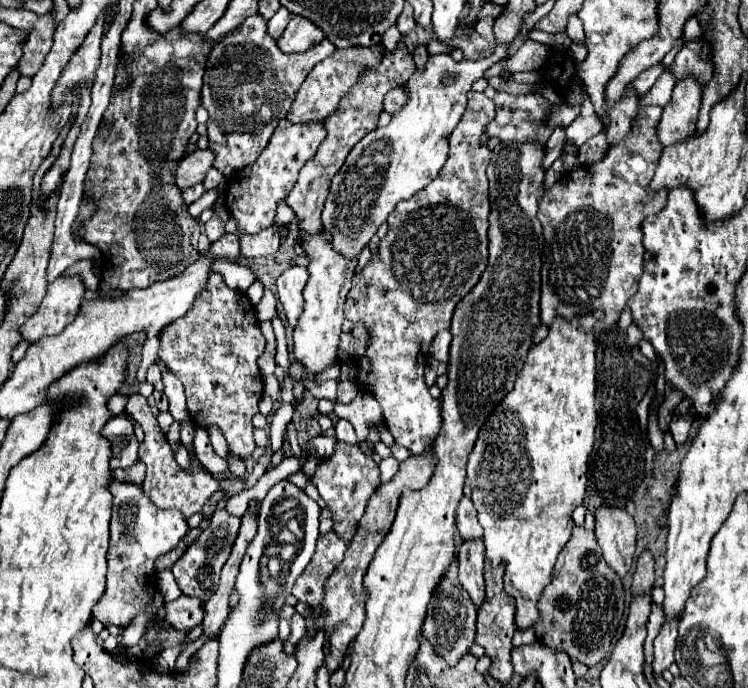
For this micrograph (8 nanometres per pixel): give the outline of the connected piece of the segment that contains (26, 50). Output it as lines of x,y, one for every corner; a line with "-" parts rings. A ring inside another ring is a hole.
49,15
39,17
35,29
31,31
25,47
23,47
23,57
19,61
19,73
21,77
33,77
37,69
41,69
51,43
53,43
53,33
55,33
55,23

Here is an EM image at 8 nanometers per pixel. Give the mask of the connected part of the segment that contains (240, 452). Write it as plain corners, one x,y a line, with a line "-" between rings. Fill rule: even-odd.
219,273
209,275
209,283
207,283
205,291
195,299
195,303
187,311
187,315
177,319
175,323
169,323
161,331
159,341
161,341
159,357
165,361
165,365
173,371
173,375
185,387
187,409
193,415
191,419
203,427
205,425
221,427
221,431
229,443
231,455
247,459
255,449
251,417
259,411
257,403
263,395
263,375
257,367
257,359
265,351
265,337
259,331
259,323
255,319
255,311
247,299
247,295
229,289

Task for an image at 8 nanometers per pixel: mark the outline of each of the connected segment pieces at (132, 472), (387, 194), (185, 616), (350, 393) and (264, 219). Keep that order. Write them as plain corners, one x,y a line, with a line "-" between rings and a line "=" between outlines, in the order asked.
137,461
133,467
129,469
115,469
113,471
113,479
115,481
121,481
121,483
135,483
135,485
141,485
143,483
143,477
145,477
145,465
141,461
=
445,53
429,57
425,71
415,71
407,81
409,101
405,107
393,115
387,127
377,127
353,147
345,167
333,177
321,215
323,227
331,237
329,243
345,259
357,259
395,205
413,197
437,177
447,159
449,135
465,111
467,93
473,81
481,79
483,71
493,63
495,59
491,57
479,59
473,67
467,67
467,61
453,67
455,61
=
181,595
179,599
165,603
165,619
181,631
191,631
203,621
203,609
201,609
203,599
193,599
187,595
=
341,381
337,391
337,403
351,403
357,395
357,385
353,381
=
283,119
277,125
275,133
271,135
265,151
257,157
257,161
227,177
225,205
231,211
233,219
237,221
239,233
259,233
275,225
277,205
287,199
301,167
309,159
313,159
323,139
325,139
323,123
289,123

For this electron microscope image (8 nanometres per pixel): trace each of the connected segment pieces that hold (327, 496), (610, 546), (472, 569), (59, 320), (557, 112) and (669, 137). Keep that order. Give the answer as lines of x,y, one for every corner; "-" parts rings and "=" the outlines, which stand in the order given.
337,441
333,455
317,465
317,471
311,481
319,489
319,495
327,503
329,511
333,513
333,531
345,543
349,543
357,531
357,523
365,511
369,497
375,493
375,489
379,485
377,463
369,455
365,455
359,449
359,445
349,445
349,443
=
601,507
595,513
595,537
609,567
625,577
635,559
635,521
625,509
=
463,541
457,553
459,563
459,581
473,599
475,607
481,607
481,599
485,599
485,583
483,583
483,557
485,545
483,541
=
79,277
55,279
49,285
47,295
43,297
43,303
39,305
37,313
21,325
21,337
27,343
35,343
45,335
61,333
79,313
83,293
85,287
=
497,93
495,95
495,109
497,115
495,119
487,125
487,135
489,137
499,137
503,141
547,141
547,127
549,131
553,131
557,125
567,127
577,115
579,109
571,109
565,103
559,107
553,107
545,97
541,97
539,93
527,93
527,95
507,95
507,93
=
683,79
673,89
673,99
663,107
657,135
663,147
687,141
695,133
695,119
701,105
701,87
695,79

